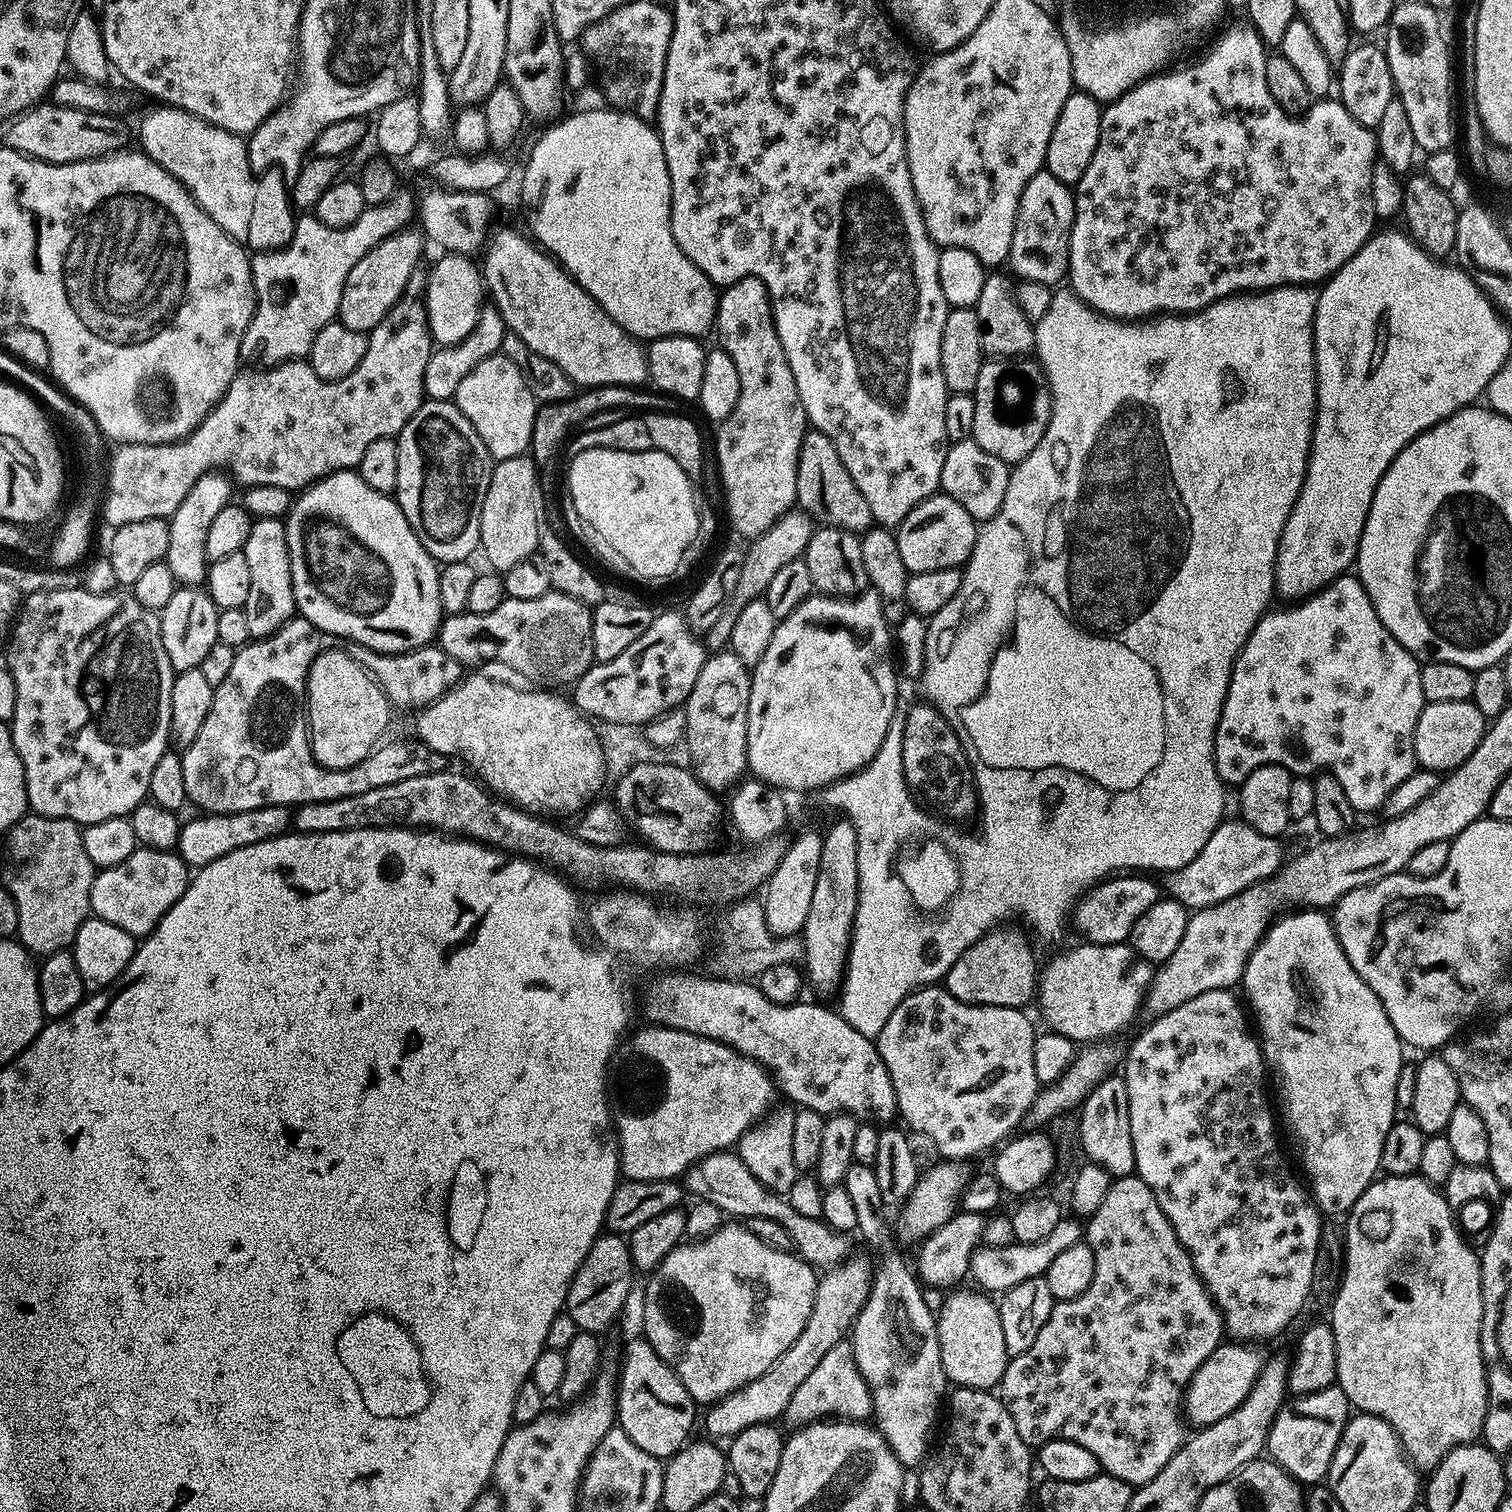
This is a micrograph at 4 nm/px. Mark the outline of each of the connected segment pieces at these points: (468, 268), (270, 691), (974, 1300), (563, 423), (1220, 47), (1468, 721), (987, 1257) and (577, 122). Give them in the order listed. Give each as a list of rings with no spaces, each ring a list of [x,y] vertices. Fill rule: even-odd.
[[[444,254],[441,257],[441,260],[426,272],[422,299],[433,341],[437,345],[447,346],[462,342],[478,322],[480,309],[486,300],[486,285],[481,269],[472,256]]]
[[[293,618],[285,622],[281,625],[280,628],[276,629],[275,632],[270,636],[265,636],[263,638],[253,639],[251,642],[244,645],[243,648],[236,649],[236,657],[234,658],[234,662],[230,666],[230,674],[226,674],[226,678],[222,681],[221,684],[215,685],[214,691],[212,693],[212,701],[210,702],[210,714],[206,714],[206,722],[202,722],[202,730],[198,730],[198,738],[194,738],[194,742],[188,748],[183,749],[182,755],[180,757],[180,761],[182,762],[182,778],[186,781],[186,794],[188,795],[189,801],[194,805],[197,804],[197,809],[203,810],[205,813],[211,814],[213,812],[241,812],[242,810],[254,810],[255,808],[261,808],[262,806],[270,806],[271,804],[283,804],[285,806],[299,806],[301,804],[309,804],[310,802],[322,802],[323,800],[333,800],[334,798],[346,798],[350,794],[362,794],[362,790],[374,790],[377,785],[380,783],[380,780],[384,780],[384,777],[379,777],[380,772],[385,770],[384,763],[394,762],[394,758],[399,758],[403,751],[403,747],[394,746],[393,748],[389,747],[379,747],[379,753],[381,757],[376,760],[371,760],[368,764],[364,764],[363,768],[356,768],[355,771],[352,772],[343,772],[341,773],[336,768],[321,768],[319,764],[316,763],[316,760],[312,756],[312,744],[308,740],[308,722],[306,719],[305,709],[301,704],[301,697],[304,694],[304,683],[308,680],[308,668],[312,665],[312,659],[316,657],[316,655],[320,652],[327,652],[330,647],[330,637],[322,630],[318,630],[315,626],[306,619],[303,618]]]
[[[952,1290],[947,1293],[949,1295],[944,1300],[944,1305],[938,1308],[938,1315],[936,1318],[936,1329],[938,1330],[938,1346],[942,1354],[942,1370],[948,1375],[949,1381],[953,1385],[961,1388],[983,1388],[985,1390],[992,1390],[999,1385],[1001,1378],[1004,1376],[1004,1371],[1010,1359],[1008,1351],[1006,1350],[1006,1341],[1002,1335],[1002,1318],[1000,1317],[1000,1309],[997,1301],[991,1295],[985,1294],[983,1291],[975,1290],[976,1292],[956,1292],[960,1290]]]
[[[607,384],[601,388],[590,388],[577,391],[569,400],[554,402],[553,404],[540,404],[534,418],[534,430],[532,431],[532,446],[530,455],[536,461],[537,469],[545,470],[556,460],[560,448],[565,447],[566,441],[573,435],[574,430],[587,425],[591,416],[599,412],[608,412],[611,408],[616,410],[648,410],[653,407],[651,391],[640,392],[639,387],[625,386],[623,384]]]
[[[1251,23],[1232,24],[1212,45],[1208,48],[1208,53],[1201,60],[1196,60],[1193,64],[1188,64],[1185,68],[1173,67],[1171,70],[1161,70],[1155,76],[1147,76],[1139,84],[1126,94],[1122,94],[1117,100],[1111,101],[1101,111],[1100,114],[1100,137],[1098,146],[1094,150],[1094,158],[1090,166],[1086,166],[1086,174],[1074,185],[1074,195],[1076,198],[1076,209],[1074,210],[1074,222],[1070,230],[1070,246],[1068,247],[1068,275],[1066,277],[1071,291],[1075,292],[1076,297],[1082,302],[1086,302],[1090,307],[1101,312],[1103,316],[1110,316],[1113,320],[1123,320],[1125,322],[1144,322],[1149,318],[1159,317],[1161,314],[1191,314],[1200,312],[1206,306],[1210,306],[1215,300],[1221,300],[1227,296],[1237,294],[1255,294],[1266,292],[1269,288],[1281,288],[1287,284],[1297,286],[1316,286],[1321,282],[1327,281],[1328,277],[1333,276],[1358,250],[1363,248],[1364,243],[1374,234],[1374,229],[1378,224],[1378,217],[1374,210],[1372,201],[1372,191],[1370,190],[1370,174],[1372,168],[1378,161],[1378,149],[1376,147],[1376,133],[1371,128],[1362,126],[1346,110],[1346,106],[1341,104],[1336,98],[1320,98],[1309,104],[1307,112],[1303,114],[1289,114],[1284,111],[1278,102],[1274,102],[1274,96],[1270,94],[1270,86],[1266,86],[1266,45],[1257,34],[1256,29]]]
[[[1471,700],[1425,703],[1414,734],[1417,765],[1441,774],[1451,772],[1453,768],[1466,762],[1470,754],[1474,754],[1484,736],[1485,727],[1486,717]]]
[[[1060,1219],[1058,1226],[1054,1226],[1054,1231],[1046,1238],[1042,1238],[1042,1242],[1014,1243],[1010,1246],[990,1246],[981,1243],[972,1256],[971,1279],[976,1279],[981,1284],[977,1285],[985,1293],[1003,1294],[1009,1292],[1014,1286],[1018,1286],[1018,1282],[1026,1282],[1026,1278],[1043,1276],[1046,1270],[1050,1270],[1050,1262],[1054,1262],[1054,1258],[1058,1258],[1058,1254],[1064,1253],[1069,1246],[1081,1243],[1082,1237],[1085,1235],[1085,1225],[1079,1219],[1071,1219]]]
[[[603,107],[565,115],[549,123],[537,138],[520,180],[520,204],[528,219],[527,231],[627,335],[641,342],[663,336],[703,337],[703,332],[711,333],[716,323],[718,288],[674,242],[670,174],[660,134],[641,116]]]

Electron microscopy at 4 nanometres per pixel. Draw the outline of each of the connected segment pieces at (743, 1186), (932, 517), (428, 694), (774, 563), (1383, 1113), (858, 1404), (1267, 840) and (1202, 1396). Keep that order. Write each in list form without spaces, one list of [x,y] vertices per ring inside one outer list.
[[[735,1151],[715,1152],[702,1158],[684,1173],[682,1184],[691,1195],[693,1192],[693,1197],[707,1198],[729,1217],[774,1218],[774,1222],[781,1224],[791,1234],[792,1248],[800,1259],[817,1269],[827,1270],[848,1259],[850,1255],[847,1235],[833,1230],[823,1218],[806,1218],[806,1214],[798,1214],[798,1210],[794,1210],[794,1206],[790,1206],[781,1193],[772,1192],[762,1186],[762,1182],[758,1182],[758,1178],[750,1174],[750,1166],[746,1166],[746,1162],[742,1162],[742,1158]]]
[[[937,494],[927,496],[894,529],[898,542],[898,554],[902,554],[902,566],[911,574],[926,570],[946,570],[960,568],[967,564],[974,550],[978,521],[954,498]]]
[[[345,643],[342,650],[350,654],[367,672],[372,673],[397,709],[419,710],[433,704],[442,694],[446,694],[462,679],[462,666],[446,650],[438,646],[415,648],[409,652],[375,652],[361,644]]]
[[[793,506],[786,514],[782,514],[782,518],[778,518],[778,522],[774,522],[774,526],[770,526],[760,536],[755,537],[749,543],[752,545],[747,545],[744,565],[732,599],[718,618],[718,622],[715,622],[706,633],[706,644],[711,651],[721,651],[729,645],[730,630],[734,630],[734,618],[742,610],[742,606],[746,606],[746,602],[751,600],[761,599],[774,579],[774,574],[778,574],[780,567],[786,566],[786,562],[794,562],[803,557],[813,531],[814,519],[811,513],[799,506]]]
[[[1292,910],[1273,919],[1244,966],[1243,988],[1245,996],[1243,999],[1246,1004],[1246,999],[1248,999],[1247,1007],[1250,1009],[1251,1019],[1254,1021],[1254,1032],[1259,1039],[1267,1071],[1270,1073],[1271,1079],[1273,1076],[1277,1080],[1276,1096],[1280,1099],[1278,1116],[1279,1119],[1280,1116],[1284,1119],[1284,1124],[1288,1127],[1288,1132],[1292,1135],[1297,1150],[1300,1151],[1300,1160],[1304,1163],[1305,1177],[1303,1176],[1303,1179],[1306,1181],[1312,1201],[1325,1217],[1336,1216],[1339,1212],[1347,1214],[1352,1211],[1354,1202],[1358,1202],[1360,1195],[1371,1186],[1372,1181],[1377,1179],[1378,1173],[1381,1171],[1382,1142],[1386,1142],[1386,1134],[1390,1134],[1392,1125],[1398,1120],[1396,1091],[1398,1090],[1398,1074],[1406,1062],[1405,1045],[1402,1043],[1400,1035],[1394,1030],[1378,994],[1374,994],[1374,990],[1370,990],[1370,986],[1366,986],[1366,982],[1362,982],[1362,978],[1354,970],[1354,966],[1350,966],[1350,958],[1346,958],[1346,954],[1338,942],[1336,931],[1327,911]]]
[[[847,1339],[840,1340],[818,1362],[818,1367],[805,1378],[802,1386],[794,1390],[794,1398],[790,1398],[790,1406],[786,1420],[792,1426],[815,1424],[825,1418],[843,1418],[864,1422],[872,1416],[872,1391],[868,1388],[866,1378],[858,1368],[854,1350]]]
[[[1225,818],[1210,834],[1206,846],[1198,850],[1198,858],[1194,862],[1186,862],[1186,866],[1169,871],[1162,888],[1171,899],[1182,902],[1189,910],[1209,908],[1218,902],[1226,902],[1226,898],[1234,898],[1242,890],[1252,884],[1258,884],[1270,876],[1275,876],[1285,863],[1284,848],[1275,836],[1258,834],[1254,826],[1250,826],[1242,818]]]
[[[1221,1342],[1214,1350],[1214,1354],[1210,1354],[1210,1358],[1202,1362],[1194,1378],[1190,1378],[1188,1388],[1184,1392],[1182,1412],[1191,1423],[1193,1420],[1196,1426],[1213,1424],[1226,1418],[1230,1410],[1242,1406],[1266,1359],[1265,1353],[1260,1353],[1256,1348],[1259,1347],[1252,1342]]]

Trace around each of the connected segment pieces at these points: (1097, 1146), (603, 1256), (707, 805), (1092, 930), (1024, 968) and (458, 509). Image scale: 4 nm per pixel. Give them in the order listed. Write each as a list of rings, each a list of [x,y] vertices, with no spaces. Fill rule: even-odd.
[[[1105,1075],[1092,1087],[1092,1092],[1078,1109],[1080,1115],[1080,1148],[1087,1159],[1106,1169],[1115,1178],[1135,1173],[1134,1138],[1130,1138],[1130,1098],[1126,1098],[1123,1075]]]
[[[601,1234],[590,1246],[582,1266],[570,1282],[566,1301],[566,1313],[574,1318],[579,1331],[604,1334],[615,1322],[632,1292],[634,1265],[628,1249],[628,1241],[620,1234]]]
[[[654,758],[634,765],[619,777],[614,803],[629,825],[636,827],[641,841],[657,852],[694,854],[720,820],[722,804],[708,787],[696,777],[691,767],[680,764],[659,764]]]
[[[1116,874],[1099,884],[1092,885],[1079,900],[1076,901],[1071,923],[1081,932],[1085,941],[1093,944],[1122,944],[1131,937],[1134,922],[1154,906],[1162,898],[1159,883],[1151,880],[1148,874]]]
[[[992,929],[968,947],[954,962],[944,979],[944,987],[952,996],[967,1004],[998,1005],[1023,1009],[1038,990],[1038,964],[1025,936],[1016,930]]]
[[[425,399],[418,410],[414,410],[414,414],[406,422],[406,426],[402,426],[400,435],[395,437],[398,446],[398,482],[396,483],[396,491],[394,499],[396,505],[402,510],[402,514],[406,514],[406,522],[410,522],[410,526],[414,530],[414,534],[418,534],[418,538],[422,542],[422,546],[432,555],[433,560],[441,565],[450,562],[458,562],[466,560],[470,550],[480,546],[480,523],[482,522],[482,498],[486,498],[486,490],[488,489],[488,479],[492,473],[492,465],[494,463],[491,456],[488,455],[486,446],[482,442],[482,438],[478,438],[478,434],[474,430],[474,426],[470,426],[470,422],[466,418],[466,414],[462,414],[462,410],[458,410],[458,406],[452,400],[430,400]]]

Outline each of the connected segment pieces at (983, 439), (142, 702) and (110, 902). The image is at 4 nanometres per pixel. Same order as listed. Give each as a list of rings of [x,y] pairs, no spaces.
[[[1028,356],[985,359],[978,374],[978,386],[974,395],[976,406],[971,439],[975,440],[978,446],[982,446],[986,454],[994,454],[994,458],[1009,466],[1015,466],[1027,458],[1030,450],[1038,446],[1038,442],[1042,442],[1042,434],[1046,434],[1046,426],[1052,417],[1052,392],[1048,388],[1048,379],[1044,376],[1044,368],[1039,360]]]
[[[81,586],[74,589],[30,593],[23,597],[8,637],[6,651],[8,651],[6,667],[14,678],[14,686],[18,690],[18,703],[14,706],[14,718],[10,721],[12,741],[18,758],[22,758],[29,809],[37,816],[66,818],[81,826],[106,822],[106,818],[131,817],[132,811],[145,803],[150,786],[150,773],[154,770],[155,763],[170,748],[168,743],[170,690],[174,673],[170,666],[170,658],[166,658],[166,649],[162,647],[159,615],[142,606],[142,602],[138,602],[138,598],[128,590],[94,594]]]
[[[137,847],[126,862],[97,871],[90,890],[91,915],[105,920],[137,938],[151,936],[160,919],[182,898],[188,888],[190,869],[175,851]]]

